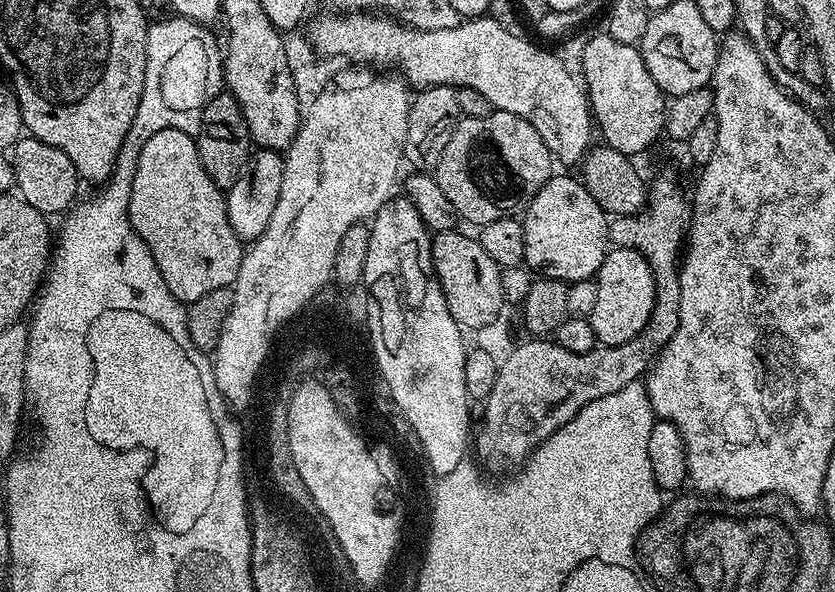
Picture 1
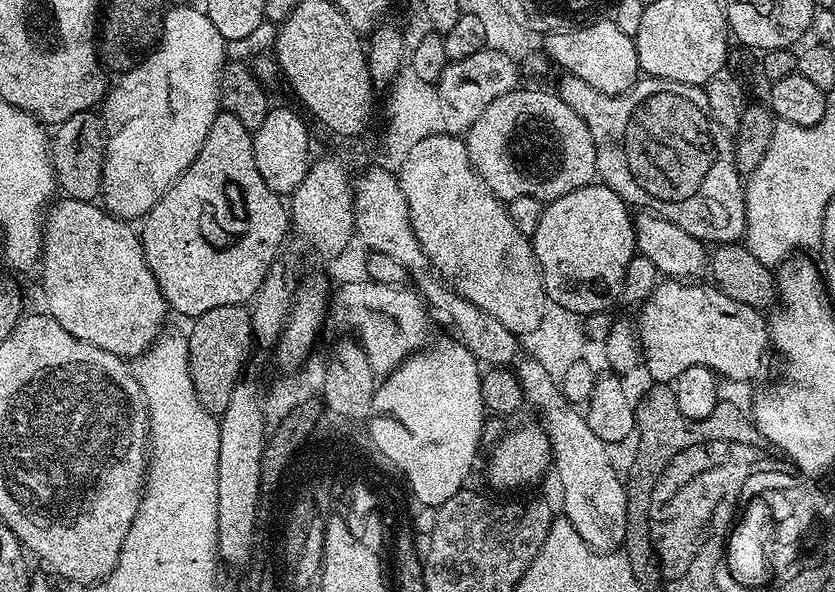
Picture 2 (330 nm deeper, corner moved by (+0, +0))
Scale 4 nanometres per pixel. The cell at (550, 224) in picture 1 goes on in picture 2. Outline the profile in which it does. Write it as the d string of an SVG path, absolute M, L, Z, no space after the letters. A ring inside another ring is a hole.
M603 182L587 184L578 190L570 190L570 194L562 194L562 198L547 201L542 222L538 222L538 230L534 230L530 239L536 264L540 267L545 297L551 303L566 306L566 310L574 310L578 314L608 312L624 288L632 256L637 255L633 213L623 198L614 194L614 190L610 190Z

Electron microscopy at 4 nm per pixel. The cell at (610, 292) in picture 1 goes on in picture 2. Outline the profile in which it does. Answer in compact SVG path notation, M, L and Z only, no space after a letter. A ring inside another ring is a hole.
M664 278L659 281L661 284L649 294L644 300L644 305L640 308L640 320L638 319L638 335L640 337L640 350L642 353L643 367L648 367L648 372L656 382L674 382L682 370L690 370L690 366L706 366L713 372L724 376L728 380L760 380L768 372L768 352L770 356L770 329L765 313L759 308L751 308L743 302L738 302L734 298L727 297L720 292L719 287L708 284L696 284L700 282L689 282L675 278Z

